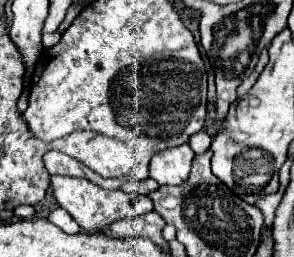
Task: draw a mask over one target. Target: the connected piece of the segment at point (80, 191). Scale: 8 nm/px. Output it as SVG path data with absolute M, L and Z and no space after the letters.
M52 175L50 177L50 185L54 191L54 197L58 201L58 205L62 209L66 209L74 221L82 227L82 231L86 233L96 233L102 231L106 225L124 219L124 217L138 217L144 215L148 211L152 211L152 199L148 199L148 195L134 195L128 193L124 189L118 191L106 191L98 185L92 185L92 181L88 179L78 179L78 177L64 177L64 175Z

